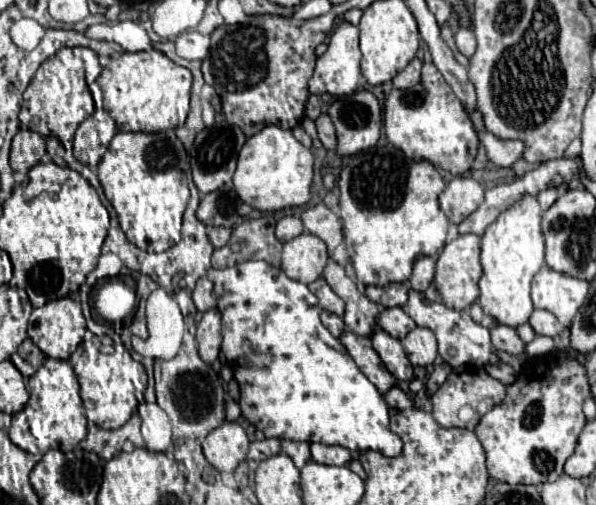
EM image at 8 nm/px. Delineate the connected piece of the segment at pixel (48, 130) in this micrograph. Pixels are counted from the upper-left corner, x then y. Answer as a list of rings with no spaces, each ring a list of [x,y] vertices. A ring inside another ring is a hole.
[[[90,48],[59,49],[53,57],[49,57],[37,69],[33,81],[25,89],[23,105],[19,113],[21,125],[41,133],[43,137],[49,137],[49,135],[57,137],[69,149],[73,145],[73,133],[79,127],[79,123],[89,115],[93,115],[95,111],[89,85],[99,77],[99,73],[101,73],[101,65],[97,61],[97,53]],[[83,63],[85,63],[85,69],[83,69]]]

